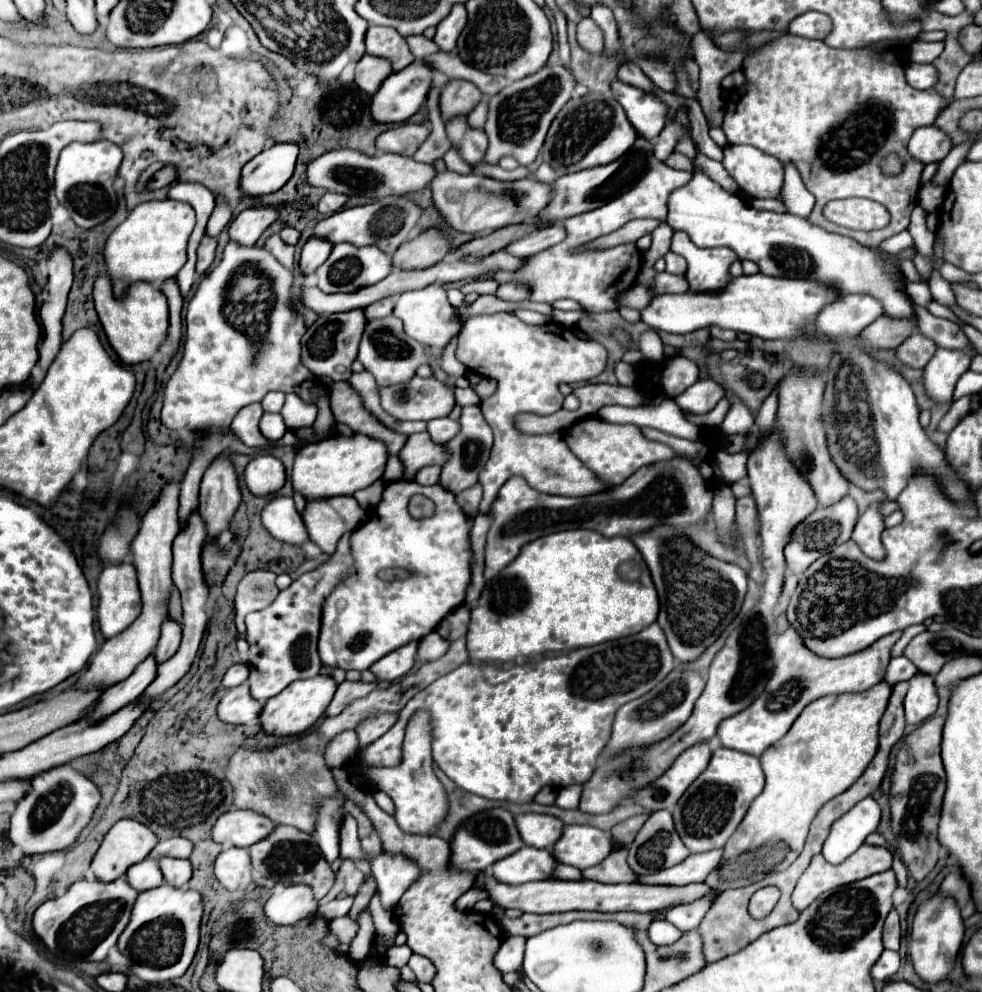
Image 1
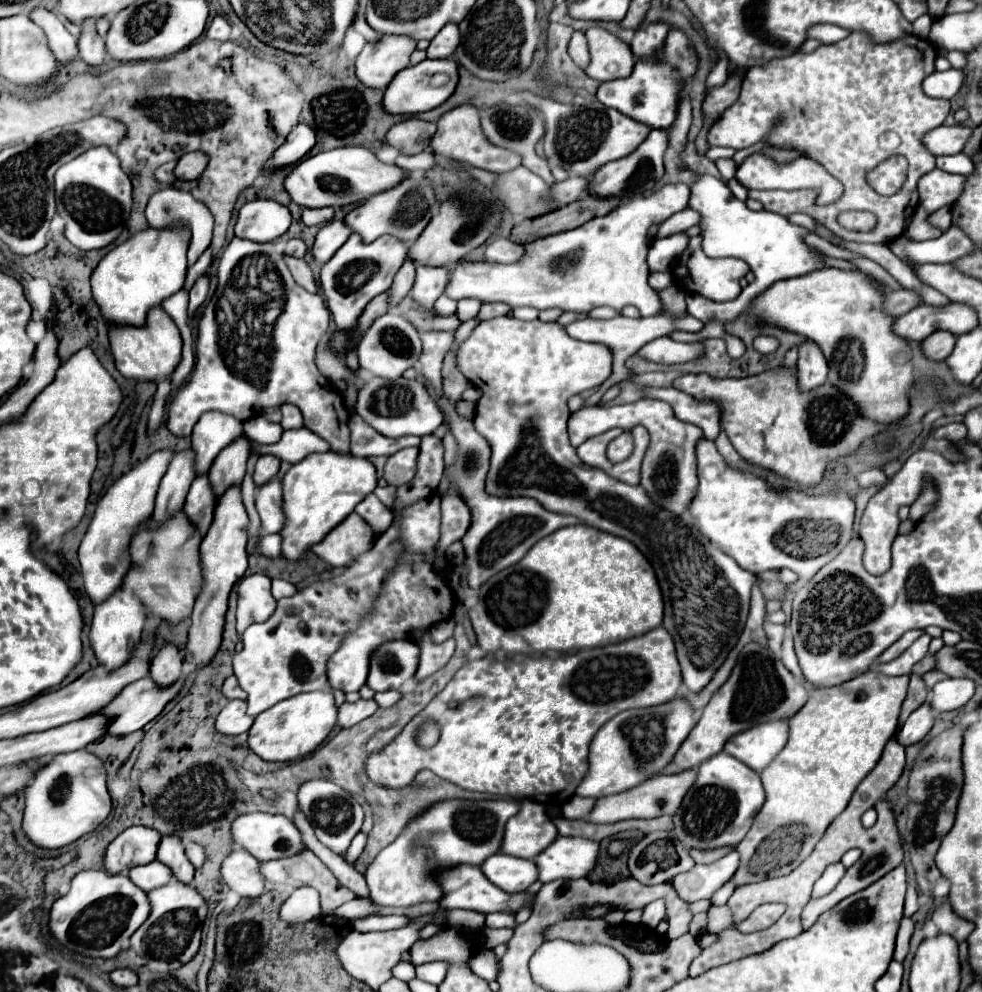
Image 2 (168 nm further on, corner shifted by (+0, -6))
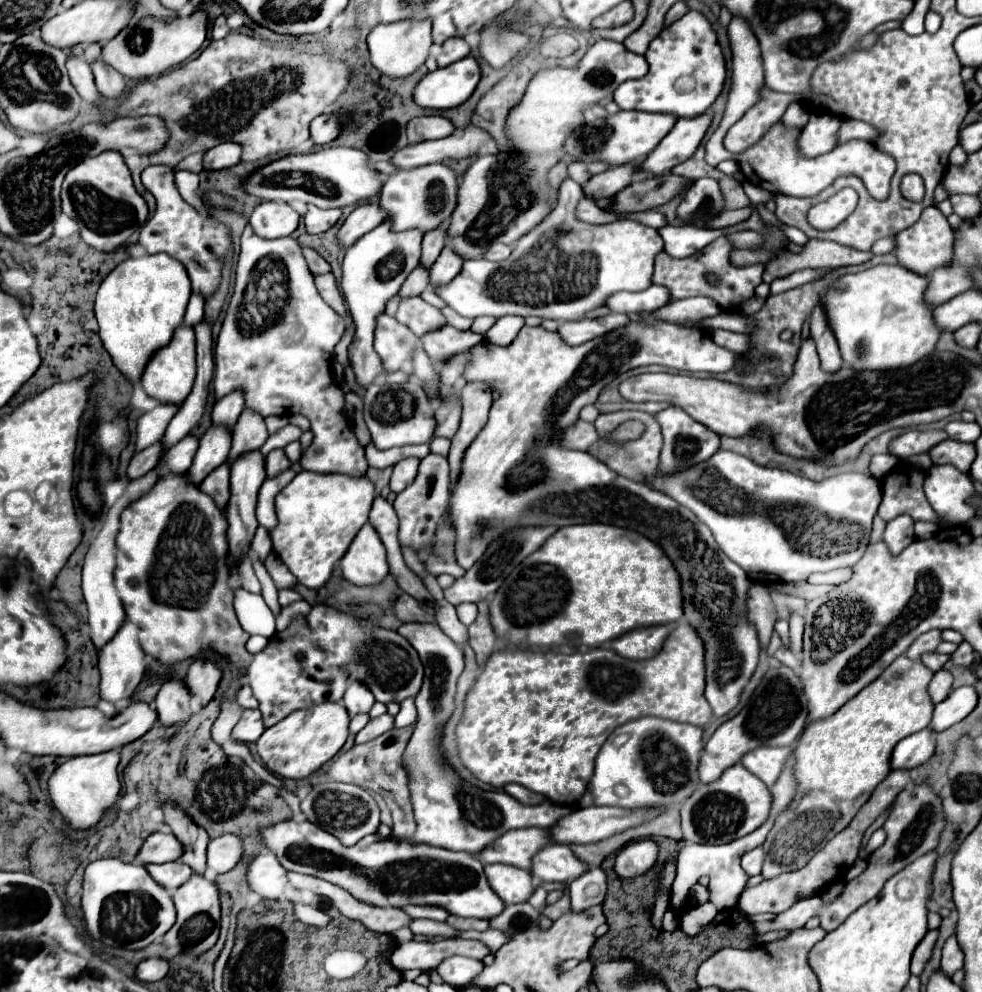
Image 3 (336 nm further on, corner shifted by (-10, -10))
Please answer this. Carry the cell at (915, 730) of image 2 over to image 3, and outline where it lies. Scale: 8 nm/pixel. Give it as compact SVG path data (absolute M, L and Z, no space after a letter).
M927 728L903 738L891 756L891 768L917 768L935 752L935 732Z

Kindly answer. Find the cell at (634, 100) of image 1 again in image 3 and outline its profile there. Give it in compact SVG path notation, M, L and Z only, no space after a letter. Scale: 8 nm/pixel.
M695 10L665 28L647 48L649 72L639 80L623 82L613 100L621 110L641 110L651 114L671 114L675 118L695 118L703 114L719 96L725 82L725 60L717 36L707 18Z

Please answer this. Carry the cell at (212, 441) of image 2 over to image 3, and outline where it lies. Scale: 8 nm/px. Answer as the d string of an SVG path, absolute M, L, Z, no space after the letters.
M233 392L231 396L225 396L215 404L215 408L211 412L211 422L213 422L213 426L225 426L225 428L233 430L241 412L243 412L243 396L241 396L241 392Z

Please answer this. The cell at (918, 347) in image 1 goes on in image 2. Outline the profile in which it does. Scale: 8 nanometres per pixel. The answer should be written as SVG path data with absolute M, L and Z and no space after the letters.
M939 330L939 332L935 332L923 340L923 352L931 360L945 360L953 352L955 340L957 340L955 334Z

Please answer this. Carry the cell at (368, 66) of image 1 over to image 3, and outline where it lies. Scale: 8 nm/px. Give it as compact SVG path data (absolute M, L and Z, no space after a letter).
M403 20L397 24L379 24L369 34L367 44L369 44L369 54L371 54L371 64L379 74L387 78L405 78L405 76L411 76L427 60L429 48L433 44L431 24L429 20L425 22Z

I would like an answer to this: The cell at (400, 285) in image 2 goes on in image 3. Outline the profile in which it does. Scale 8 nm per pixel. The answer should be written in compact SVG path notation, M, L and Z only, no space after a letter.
M445 224L439 230L435 228L433 232L427 232L423 236L423 252L421 252L419 266L421 268L431 268L431 264L437 260L443 246L445 246Z

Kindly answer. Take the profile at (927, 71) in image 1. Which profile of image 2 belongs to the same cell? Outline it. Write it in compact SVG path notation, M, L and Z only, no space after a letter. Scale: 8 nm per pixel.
M949 68L945 72L933 72L931 76L925 78L923 90L931 98L951 100L961 90L963 78L965 78L965 74L961 70L955 70L955 68Z

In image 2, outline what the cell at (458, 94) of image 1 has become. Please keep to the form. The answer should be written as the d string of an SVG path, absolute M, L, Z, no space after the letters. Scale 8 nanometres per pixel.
M463 104L459 108L453 108L451 112L445 112L439 122L437 122L437 132L429 142L429 150L435 156L445 156L451 160L459 160L465 162L467 166L475 166L481 170L491 170L491 172L511 172L517 166L521 166L521 156L517 152L511 152L507 148L499 148L495 144L491 144L483 130L481 130L481 122L479 122L479 114L477 108Z

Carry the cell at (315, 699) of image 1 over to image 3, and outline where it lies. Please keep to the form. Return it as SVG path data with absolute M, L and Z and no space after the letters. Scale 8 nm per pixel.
M323 702L313 708L295 710L293 714L269 726L257 740L257 754L273 774L285 778L305 778L331 760L349 734L349 712L341 702Z

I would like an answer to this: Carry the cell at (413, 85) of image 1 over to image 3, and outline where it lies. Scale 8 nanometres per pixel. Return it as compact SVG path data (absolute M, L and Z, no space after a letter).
M467 56L447 68L437 68L421 78L413 90L413 102L421 108L447 110L463 104L479 82L479 64Z

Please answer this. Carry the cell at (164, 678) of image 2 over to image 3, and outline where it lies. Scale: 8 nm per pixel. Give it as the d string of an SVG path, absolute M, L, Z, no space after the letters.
M167 680L163 682L157 698L155 708L159 714L159 722L165 726L181 726L189 720L189 690L183 680Z

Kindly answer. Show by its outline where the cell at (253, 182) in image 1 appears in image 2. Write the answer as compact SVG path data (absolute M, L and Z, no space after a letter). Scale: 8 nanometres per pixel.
M299 122L283 142L283 146L269 160L271 168L281 168L287 164L295 164L315 146L315 132L305 122Z

